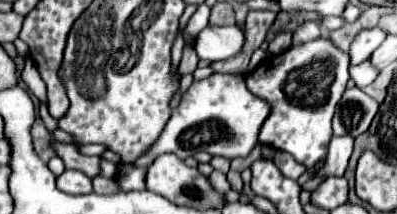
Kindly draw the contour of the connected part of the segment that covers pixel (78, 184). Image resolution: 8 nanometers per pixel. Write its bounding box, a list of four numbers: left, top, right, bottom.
[57,169,93,195]

